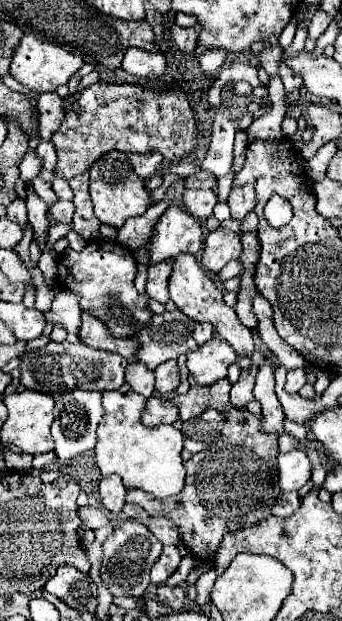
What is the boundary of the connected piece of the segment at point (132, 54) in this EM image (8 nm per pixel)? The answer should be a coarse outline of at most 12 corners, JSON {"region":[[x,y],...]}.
{"region":[[132,47],[122,69],[144,81],[160,79],[166,71],[162,53]]}

